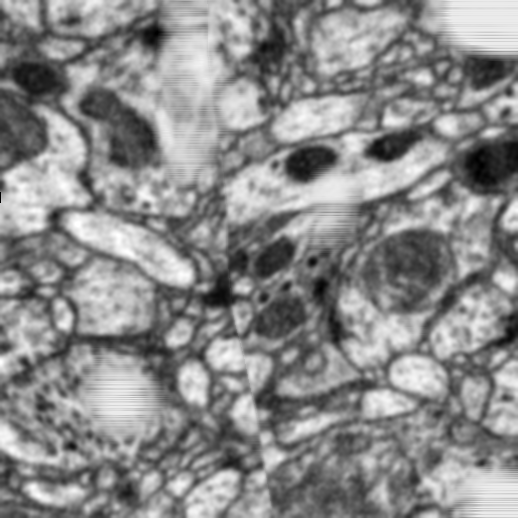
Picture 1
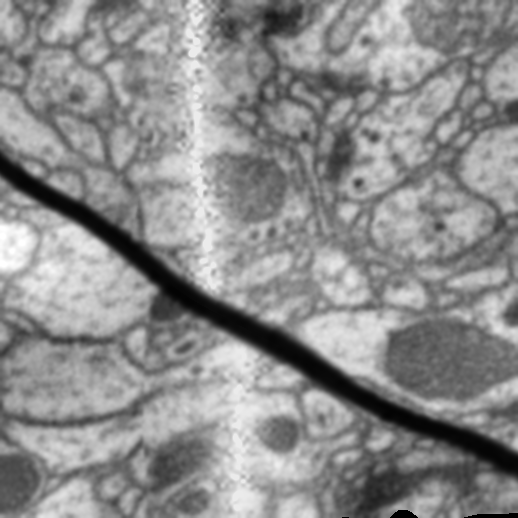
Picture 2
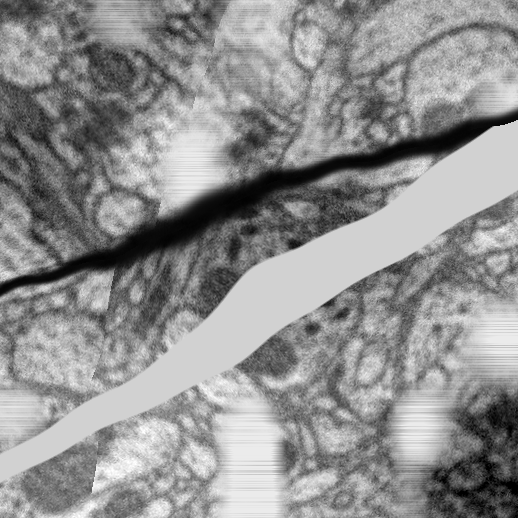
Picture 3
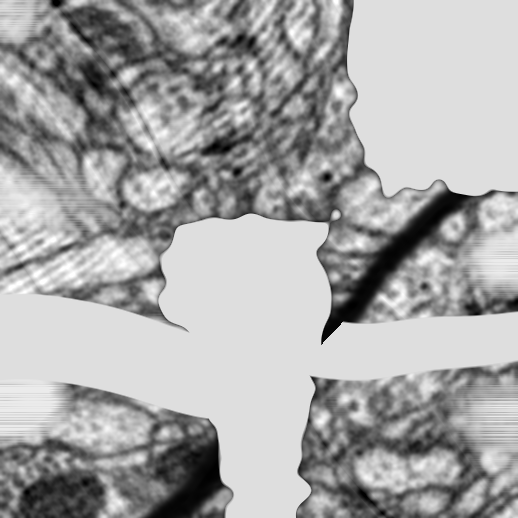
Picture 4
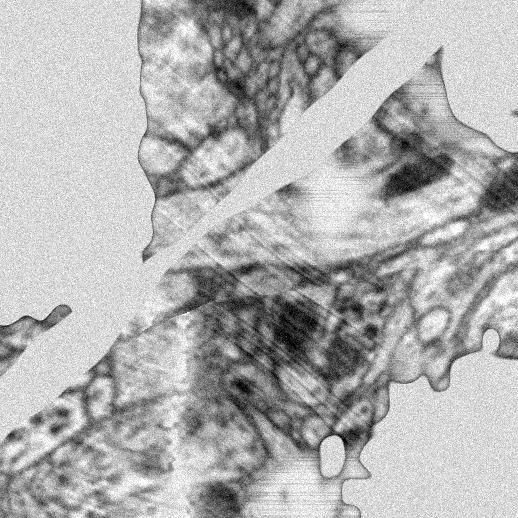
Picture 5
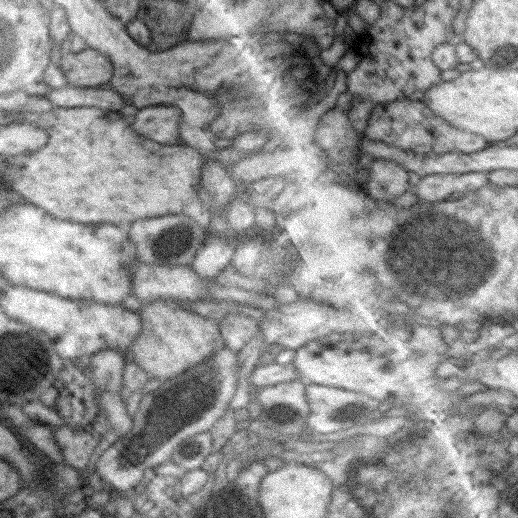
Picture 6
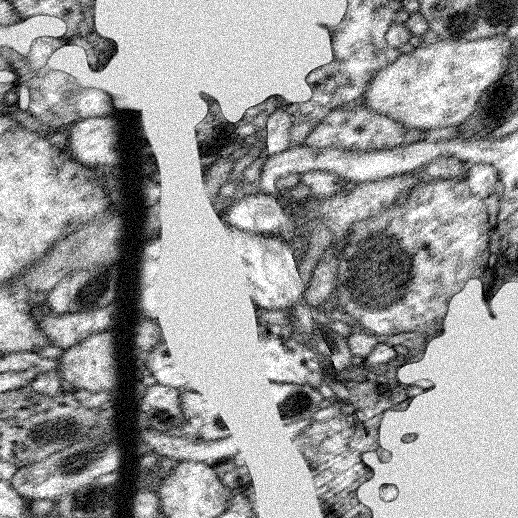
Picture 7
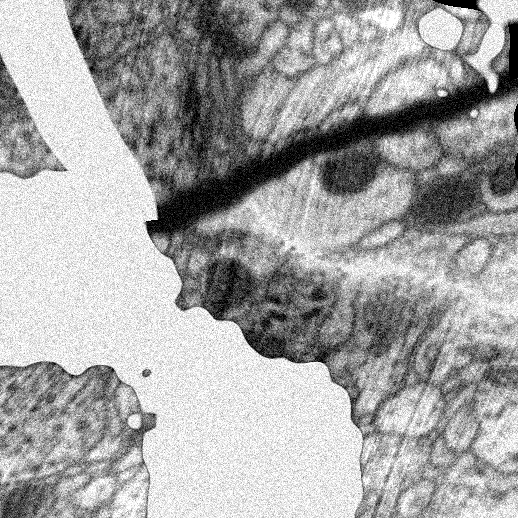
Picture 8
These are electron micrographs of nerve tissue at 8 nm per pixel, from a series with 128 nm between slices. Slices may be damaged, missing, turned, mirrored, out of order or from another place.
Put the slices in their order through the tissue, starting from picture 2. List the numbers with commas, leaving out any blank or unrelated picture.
2, 6, 7, 4, 3, 5, 8, 1

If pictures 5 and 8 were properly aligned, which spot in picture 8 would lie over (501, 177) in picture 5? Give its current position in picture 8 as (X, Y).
(441, 183)

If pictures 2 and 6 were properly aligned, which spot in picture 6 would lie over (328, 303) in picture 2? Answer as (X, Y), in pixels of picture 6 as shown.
(325, 178)

